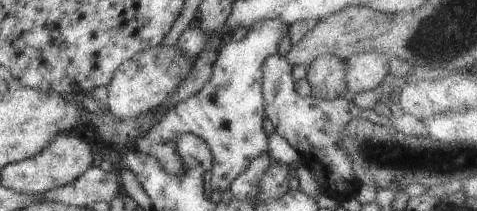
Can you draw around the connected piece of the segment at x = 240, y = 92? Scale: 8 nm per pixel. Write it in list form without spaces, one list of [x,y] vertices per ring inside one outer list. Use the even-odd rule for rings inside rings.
[[[278,18],[261,19],[255,21],[240,40],[227,39],[218,49],[211,77],[199,92],[168,108],[159,123],[141,138],[136,138],[128,148],[153,158],[168,176],[180,177],[185,166],[177,156],[174,144],[178,134],[194,134],[205,141],[212,156],[211,189],[220,193],[227,189],[253,158],[268,151],[268,136],[261,124],[264,102],[260,68],[265,58],[277,52],[279,41],[286,35],[287,27]]]

